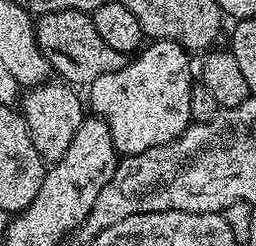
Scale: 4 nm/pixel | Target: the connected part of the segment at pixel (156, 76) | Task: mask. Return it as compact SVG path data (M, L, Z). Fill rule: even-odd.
M152 40L126 65L118 68L118 72L106 72L106 76L98 76L98 80L94 80L92 85L87 87L86 98L88 94L91 113L106 120L106 128L110 128L117 155L141 154L150 148L165 146L182 136L182 132L186 132L192 125L194 119L190 108L190 92L194 85L194 62L192 66L188 58L191 58L189 51L177 42Z

